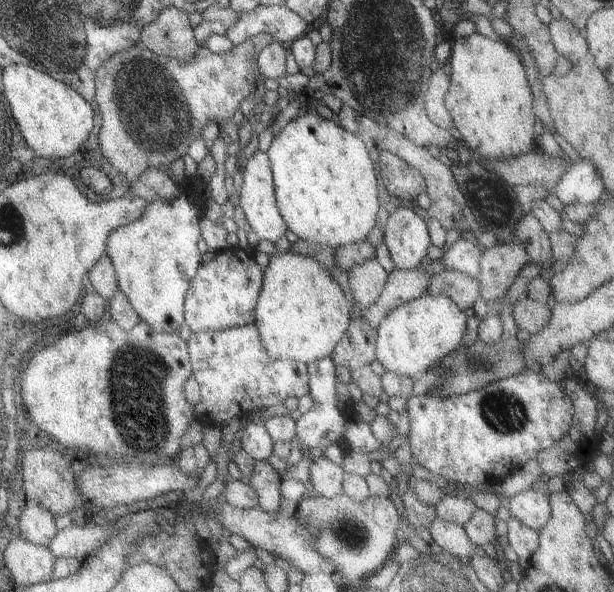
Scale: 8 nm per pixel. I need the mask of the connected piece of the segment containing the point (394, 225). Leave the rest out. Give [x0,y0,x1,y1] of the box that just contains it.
[383,208,430,269]

